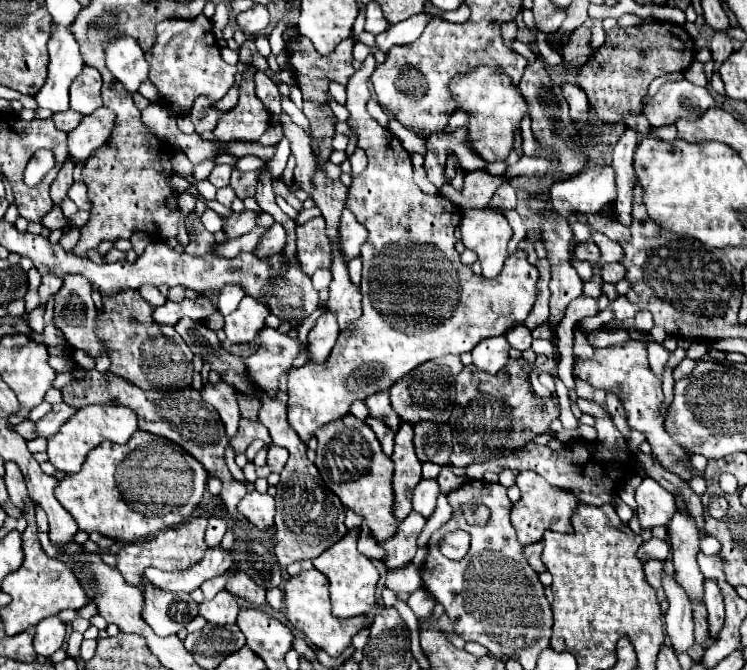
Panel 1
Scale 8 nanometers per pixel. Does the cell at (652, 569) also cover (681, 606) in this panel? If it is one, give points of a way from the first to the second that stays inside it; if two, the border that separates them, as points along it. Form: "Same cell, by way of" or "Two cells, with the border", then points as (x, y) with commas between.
Two cells, with the border (663, 615), (667, 612), (668, 609), (668, 601), (663, 586), (664, 562)

